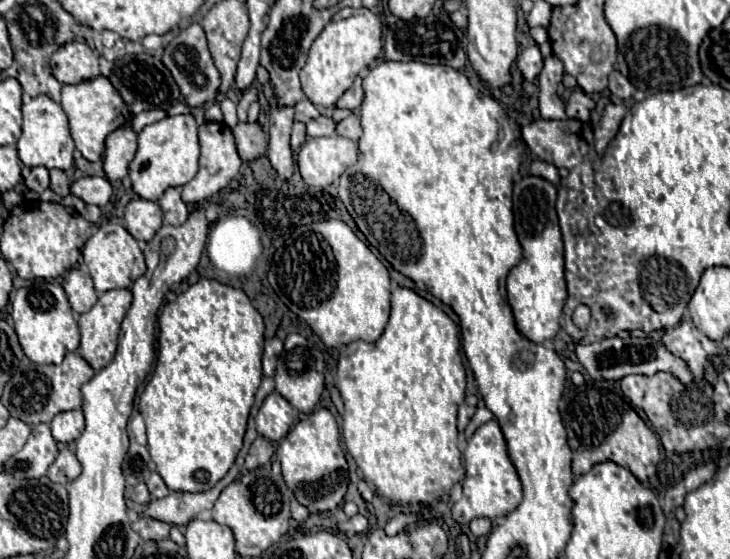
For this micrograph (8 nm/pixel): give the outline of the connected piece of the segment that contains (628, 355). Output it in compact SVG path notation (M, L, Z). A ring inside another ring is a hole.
M646 335L642 339L634 339L634 337L610 337L610 339L602 339L598 343L590 343L590 345L578 345L576 347L576 355L578 361L586 367L588 375L596 381L604 379L604 381L620 381L626 375L656 375L660 371L670 373L674 379L678 379L682 385L690 385L694 381L694 375L690 371L690 367L676 355L672 355L666 345L662 343L662 339L654 337L654 335Z

